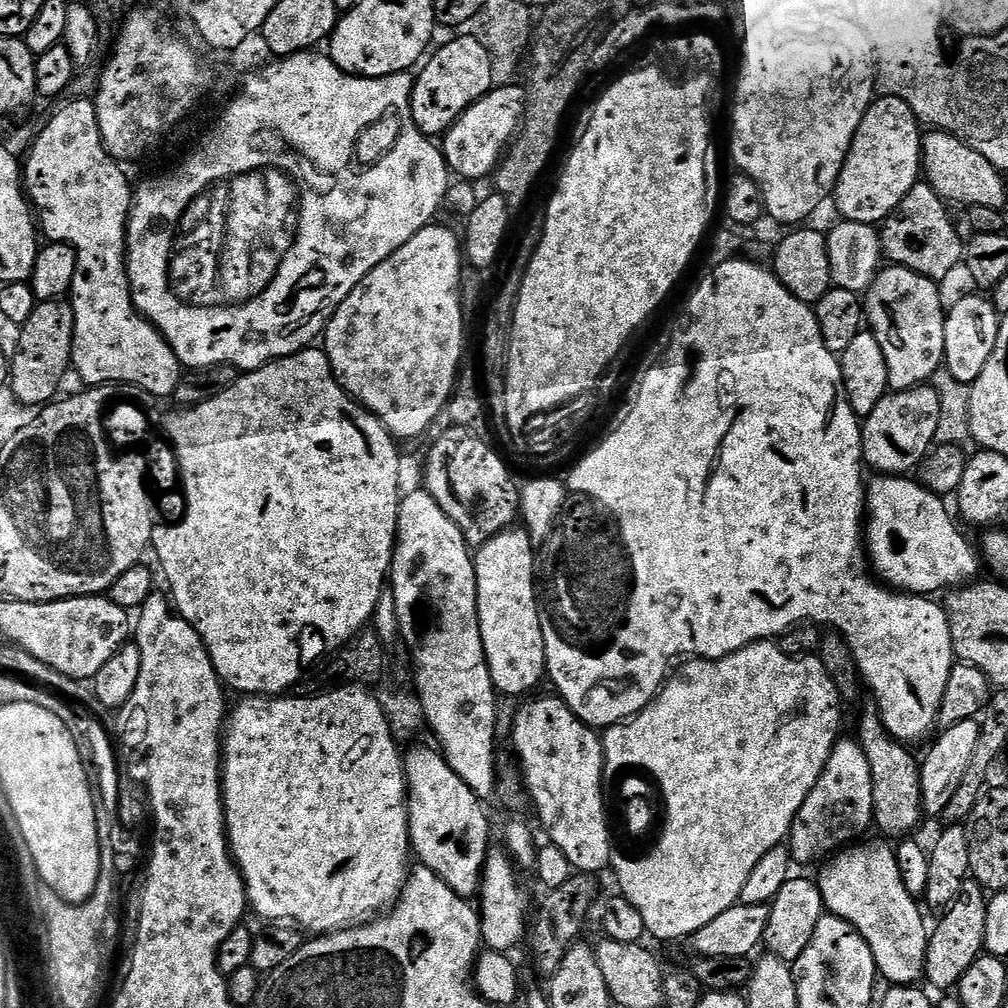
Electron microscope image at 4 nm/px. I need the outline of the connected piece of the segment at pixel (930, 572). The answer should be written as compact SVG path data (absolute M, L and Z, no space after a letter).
M880 474L872 479L869 479L866 484L866 555L870 561L871 571L875 573L887 587L901 592L911 592L914 596L931 597L933 594L936 594L932 592L942 591L941 593L943 593L945 590L959 588L977 579L976 571L982 568L981 557L973 545L972 548L968 545L967 538L960 533L959 526L952 521L952 516L948 513L947 506L944 505L947 503L945 503L941 497L924 487L923 484L917 482L915 479L909 478L904 474Z

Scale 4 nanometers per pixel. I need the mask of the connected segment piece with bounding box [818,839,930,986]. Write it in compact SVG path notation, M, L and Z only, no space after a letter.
M883 839L872 840L869 844L856 842L835 853L823 865L824 873L818 876L820 893L824 899L824 907L831 915L842 918L856 927L856 930L866 938L870 950L876 959L876 971L884 976L892 986L912 986L925 979L924 967L928 954L929 925L924 925L924 916L920 913L917 897L906 890L904 875L898 870L896 848Z

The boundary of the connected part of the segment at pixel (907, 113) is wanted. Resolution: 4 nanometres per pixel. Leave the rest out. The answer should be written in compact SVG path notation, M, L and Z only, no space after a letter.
M896 96L873 99L854 134L836 183L834 200L841 217L859 224L883 225L921 179L923 155L922 125L914 110Z

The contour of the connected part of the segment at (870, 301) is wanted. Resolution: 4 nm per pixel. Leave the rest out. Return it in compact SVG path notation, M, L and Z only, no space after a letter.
M881 267L862 300L866 324L886 354L888 386L893 392L927 385L942 367L946 346L946 310L939 298L939 283L914 270Z

